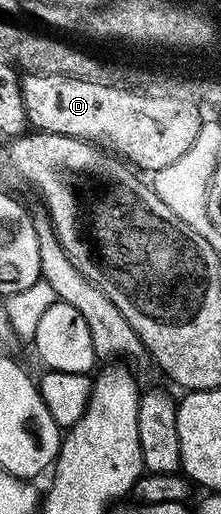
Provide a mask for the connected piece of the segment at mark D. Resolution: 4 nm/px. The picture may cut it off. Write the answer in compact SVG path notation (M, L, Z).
M25 75L22 80L22 95L24 98L24 107L26 109L27 119L41 133L52 133L54 135L64 135L83 138L89 142L95 142L100 146L107 146L117 157L123 158L129 165L135 166L137 169L145 168L148 174L155 174L164 167L178 162L180 158L191 148L191 144L198 138L198 132L202 121L202 114L199 110L197 101L192 98L182 96L183 94L175 94L170 98L165 96L147 96L136 94L134 89L115 88L114 86L96 86L90 81L82 81L78 78L66 78L65 76L29 76Z

